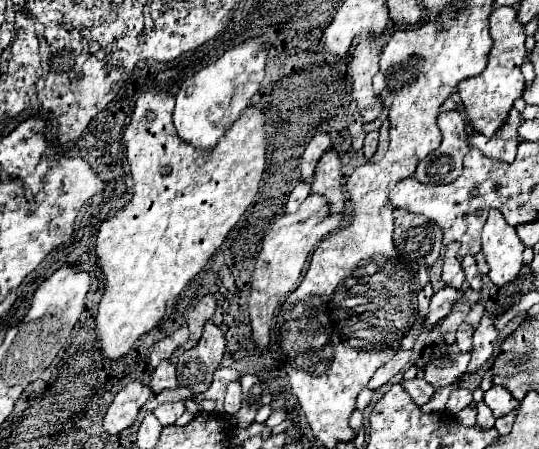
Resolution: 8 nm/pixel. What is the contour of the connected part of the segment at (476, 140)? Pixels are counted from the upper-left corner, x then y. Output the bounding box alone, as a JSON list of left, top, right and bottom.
[467,109,523,163]

